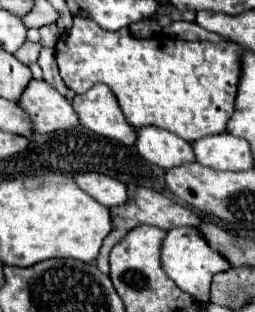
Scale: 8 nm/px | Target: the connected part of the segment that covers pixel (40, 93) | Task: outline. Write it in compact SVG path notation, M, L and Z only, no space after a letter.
M31 79L31 83L27 83L23 95L19 97L19 105L23 105L23 111L27 111L35 133L71 129L79 123L71 101L39 79Z

